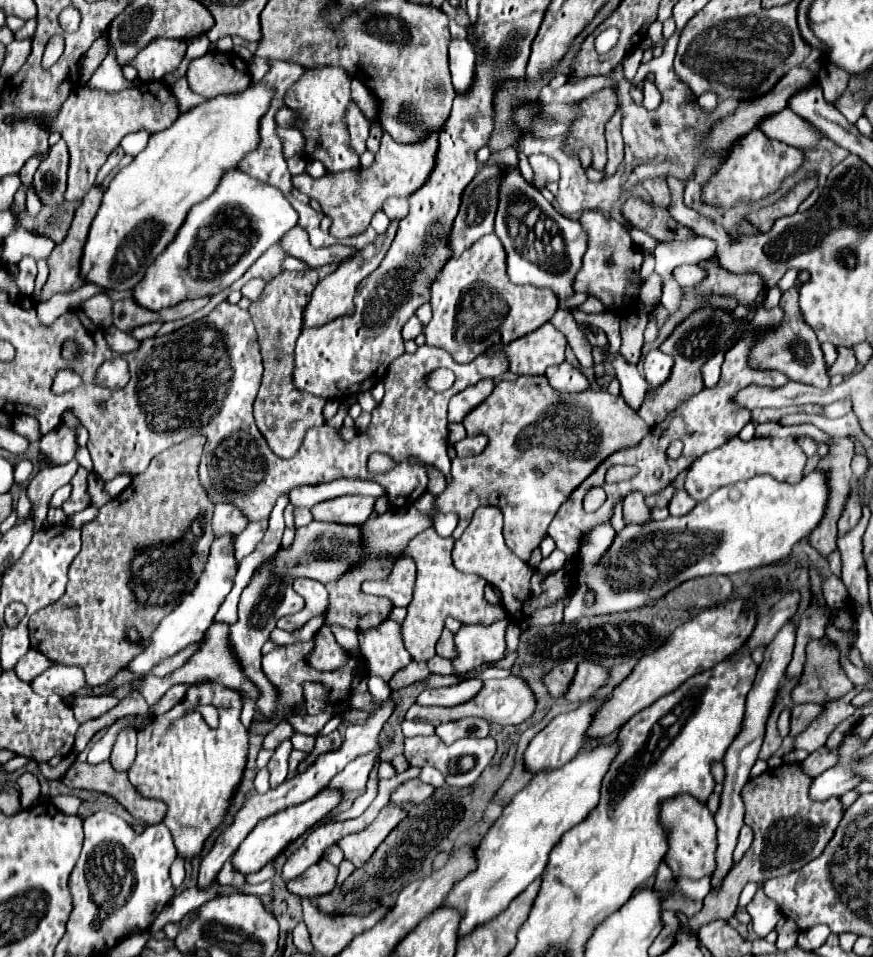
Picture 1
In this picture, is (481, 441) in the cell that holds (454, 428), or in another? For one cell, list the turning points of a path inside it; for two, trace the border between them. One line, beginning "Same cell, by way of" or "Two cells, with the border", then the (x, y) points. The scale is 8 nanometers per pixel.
Two cells, with the border (452, 448), (457, 442), (459, 442), (459, 440), (463, 440), (463, 438), (465, 438), (465, 436), (468, 436), (469, 434)

